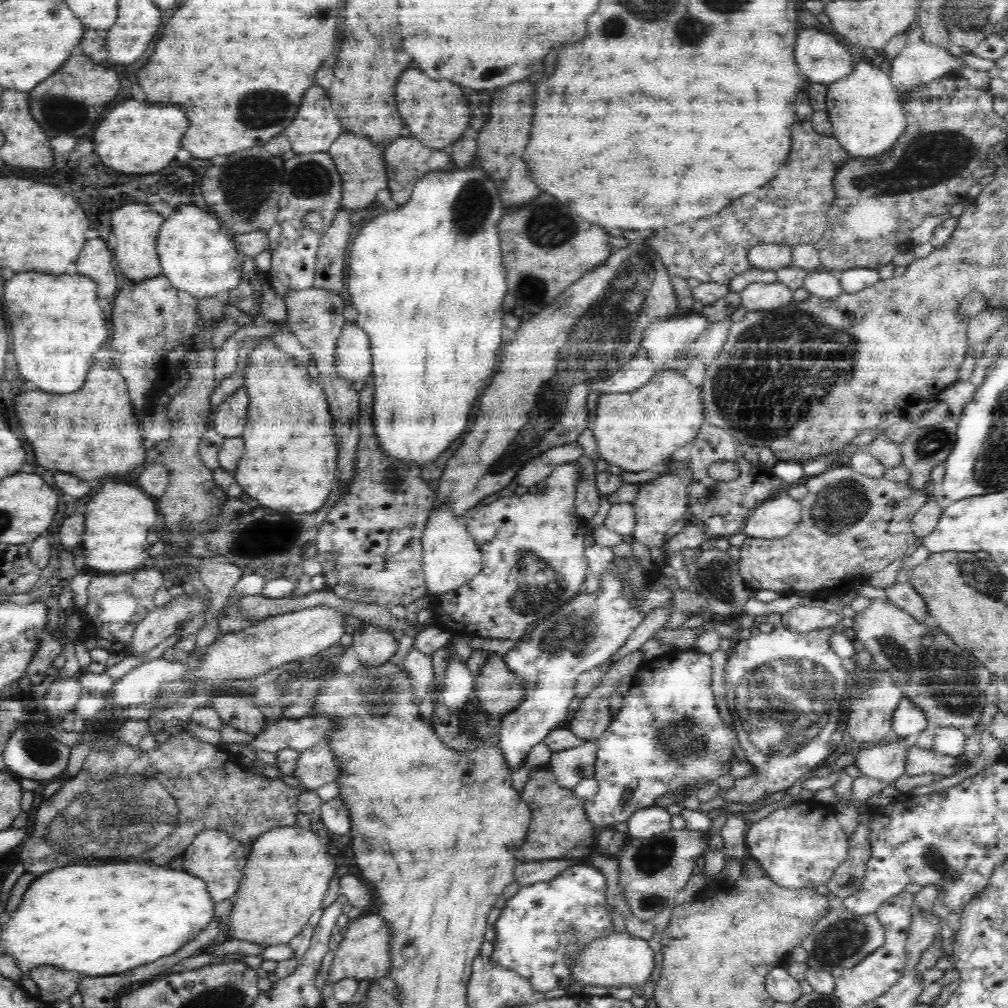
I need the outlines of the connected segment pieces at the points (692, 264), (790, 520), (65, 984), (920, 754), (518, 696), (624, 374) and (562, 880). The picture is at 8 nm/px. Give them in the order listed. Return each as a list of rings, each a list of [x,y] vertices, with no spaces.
[[[810,120],[794,122],[790,126],[792,132],[792,150],[786,164],[778,170],[778,178],[770,180],[764,188],[760,186],[754,194],[746,194],[738,198],[728,208],[720,210],[720,214],[712,214],[698,220],[688,220],[686,224],[670,226],[666,230],[658,230],[652,238],[648,238],[648,247],[656,251],[660,261],[664,264],[668,275],[672,278],[678,276],[682,279],[695,278],[703,282],[718,282],[729,286],[729,280],[738,274],[750,270],[749,250],[759,244],[778,243],[790,246],[796,243],[818,242],[827,228],[827,216],[835,201],[833,178],[840,166],[844,166],[852,157],[833,138],[820,135],[814,131]]]
[[[786,491],[756,505],[742,528],[748,537],[780,538],[790,534],[800,522],[802,505]]]
[[[52,966],[32,968],[28,974],[30,974],[30,980],[38,986],[39,992],[36,998],[44,1003],[55,1003],[57,1000],[70,998],[82,980],[82,976],[78,972],[58,970]]]
[[[914,746],[907,755],[905,774],[908,776],[921,776],[922,774],[953,775],[958,758],[944,755],[931,750],[923,750]]]
[[[488,652],[488,658],[478,677],[475,678],[475,692],[473,698],[480,701],[484,710],[494,718],[500,720],[506,713],[514,710],[517,704],[524,699],[524,683],[516,678],[516,675],[510,673],[507,669],[504,658],[501,654]]]
[[[640,349],[607,379],[596,379],[589,383],[588,392],[601,392],[603,394],[636,390],[648,381],[652,381],[658,372],[644,350]]]
[[[570,865],[548,882],[522,886],[502,908],[494,924],[495,950],[490,961],[515,970],[527,978],[540,992],[556,987],[574,987],[576,981],[568,966],[576,959],[576,951],[568,947],[570,938],[589,941],[612,933],[610,904],[604,873],[595,866]]]

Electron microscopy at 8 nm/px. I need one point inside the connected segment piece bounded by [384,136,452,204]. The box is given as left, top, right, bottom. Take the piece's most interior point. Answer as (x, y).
(407, 160)

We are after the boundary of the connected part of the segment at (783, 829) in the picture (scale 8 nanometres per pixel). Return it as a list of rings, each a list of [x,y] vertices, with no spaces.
[[[800,800],[792,806],[778,808],[757,822],[748,823],[747,833],[744,835],[744,854],[756,859],[769,880],[784,889],[815,889],[817,886],[826,886],[838,866],[848,858],[849,835],[842,831],[835,814],[836,805],[832,805],[832,802],[815,800]]]

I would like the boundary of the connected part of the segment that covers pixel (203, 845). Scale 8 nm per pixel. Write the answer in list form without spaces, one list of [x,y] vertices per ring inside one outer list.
[[[206,830],[196,835],[192,842],[185,848],[182,868],[184,872],[196,876],[200,881],[206,882],[210,898],[214,902],[222,902],[226,899],[234,899],[238,892],[246,858],[249,855],[249,847],[244,842],[233,840],[223,830]]]

